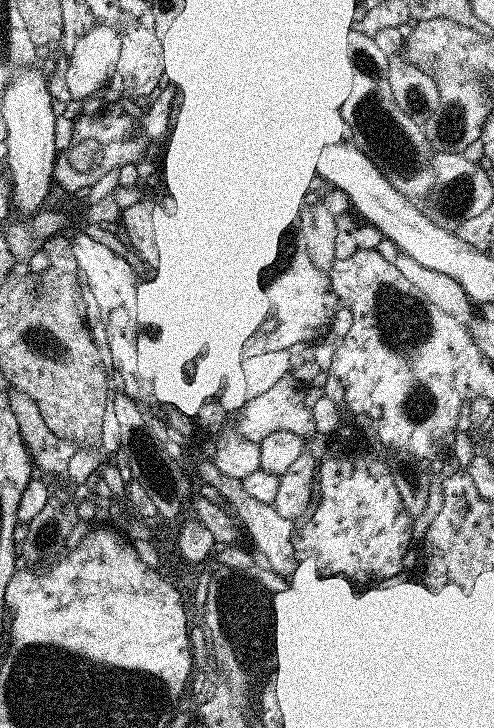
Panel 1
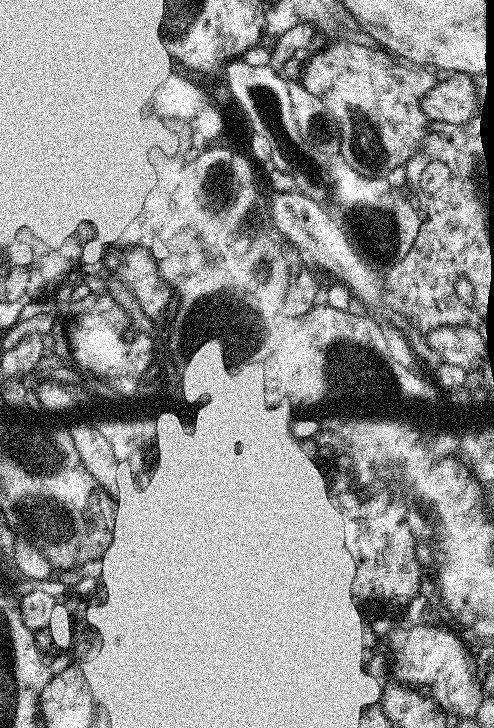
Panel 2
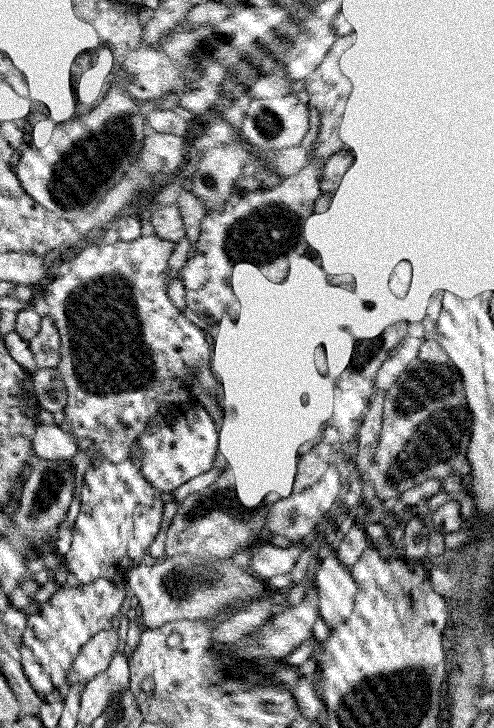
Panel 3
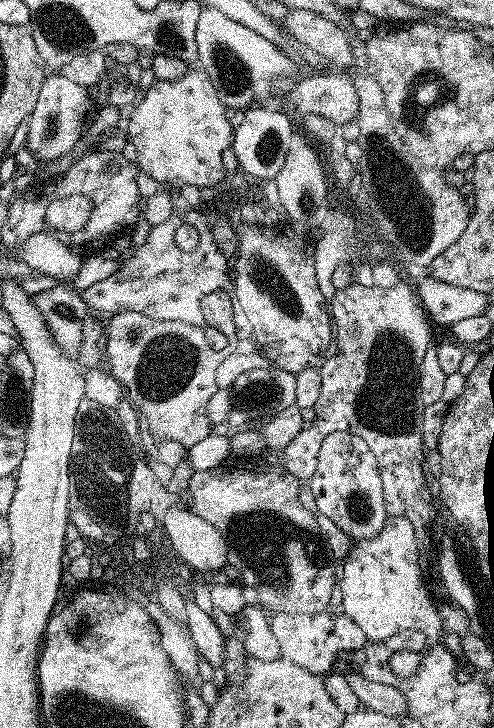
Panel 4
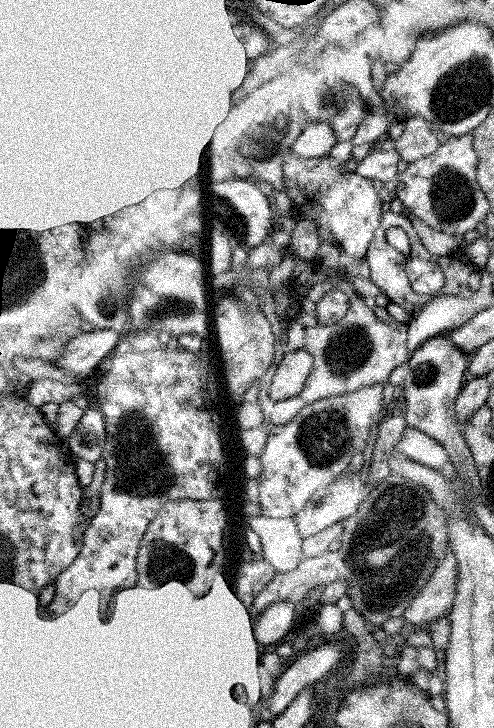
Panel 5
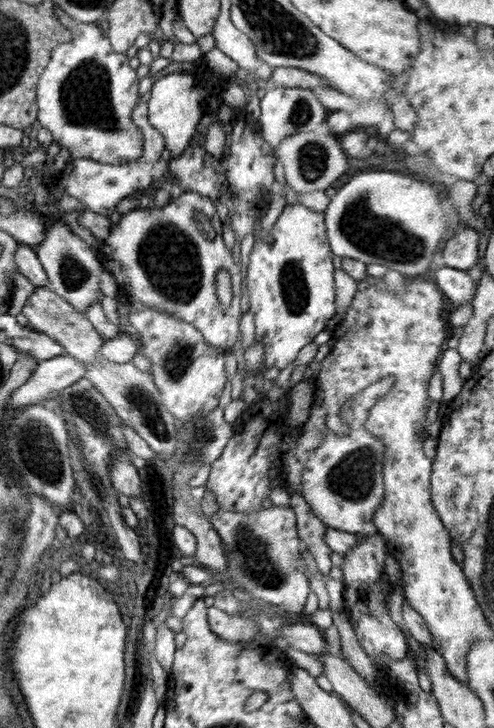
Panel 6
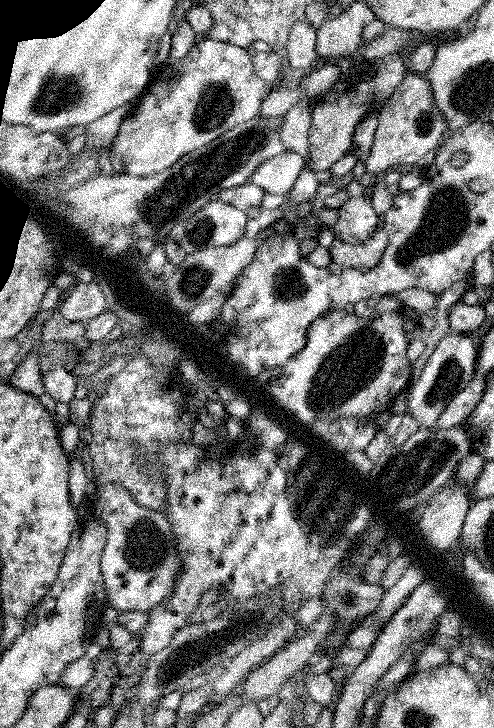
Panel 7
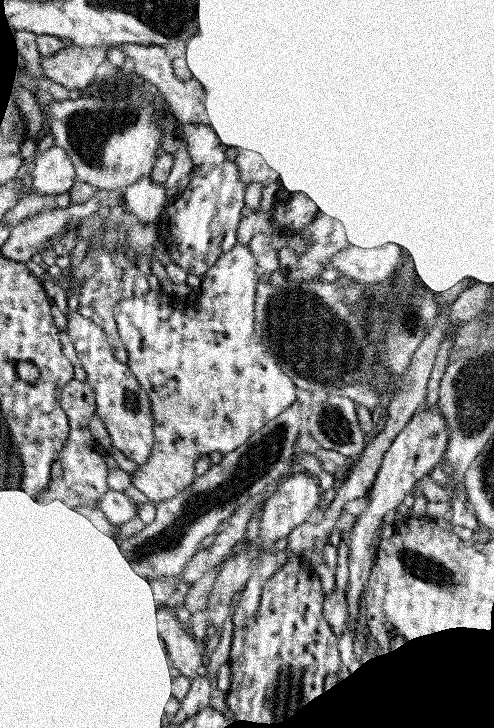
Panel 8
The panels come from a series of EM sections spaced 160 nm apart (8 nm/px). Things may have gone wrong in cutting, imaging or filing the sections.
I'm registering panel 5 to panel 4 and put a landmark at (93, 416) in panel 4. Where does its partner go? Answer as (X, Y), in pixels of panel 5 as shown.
(413, 487)

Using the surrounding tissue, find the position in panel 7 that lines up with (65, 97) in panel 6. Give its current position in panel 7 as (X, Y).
(471, 218)

